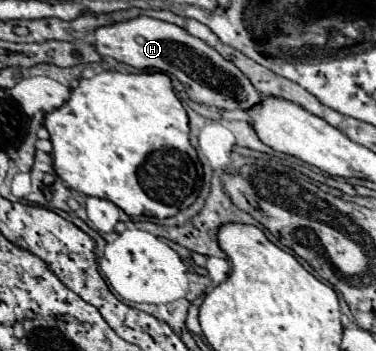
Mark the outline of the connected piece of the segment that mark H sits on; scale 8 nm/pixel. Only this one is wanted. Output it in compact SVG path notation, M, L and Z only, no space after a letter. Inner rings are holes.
M137 16L125 22L99 26L95 28L93 38L95 50L103 56L115 58L139 70L159 70L169 76L175 76L183 84L189 98L195 102L229 110L247 110L259 102L259 92L251 86L249 78L237 66L233 66L211 46L191 36L179 26L147 16Z

